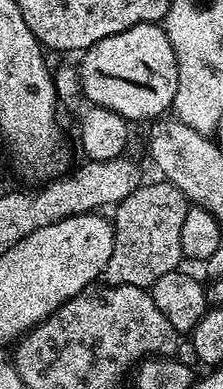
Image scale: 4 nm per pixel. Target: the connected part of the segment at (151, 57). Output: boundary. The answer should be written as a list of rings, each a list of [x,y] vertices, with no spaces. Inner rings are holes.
[[[135,24],[115,36],[96,42],[80,55],[81,93],[86,103],[111,108],[130,123],[140,118],[157,120],[173,105],[177,87],[177,61],[164,25]]]

